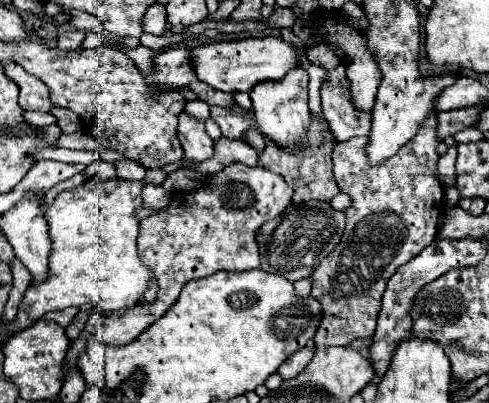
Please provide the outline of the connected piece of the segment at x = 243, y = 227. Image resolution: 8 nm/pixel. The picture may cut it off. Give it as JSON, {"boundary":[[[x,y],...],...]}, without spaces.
{"boundary":[[[232,164],[224,168],[218,174],[212,174],[208,182],[198,188],[196,192],[174,192],[170,206],[156,212],[154,216],[148,216],[140,222],[140,236],[138,236],[138,252],[142,256],[142,262],[156,274],[158,280],[158,296],[150,306],[138,304],[128,310],[118,310],[108,314],[106,324],[100,328],[100,338],[106,346],[126,346],[132,340],[136,340],[156,318],[160,318],[178,298],[180,290],[190,280],[206,278],[220,270],[254,270],[260,268],[260,254],[256,244],[256,232],[258,228],[276,218],[286,210],[286,206],[292,202],[294,190],[286,184],[286,180],[262,166],[244,166],[244,164]]]}

